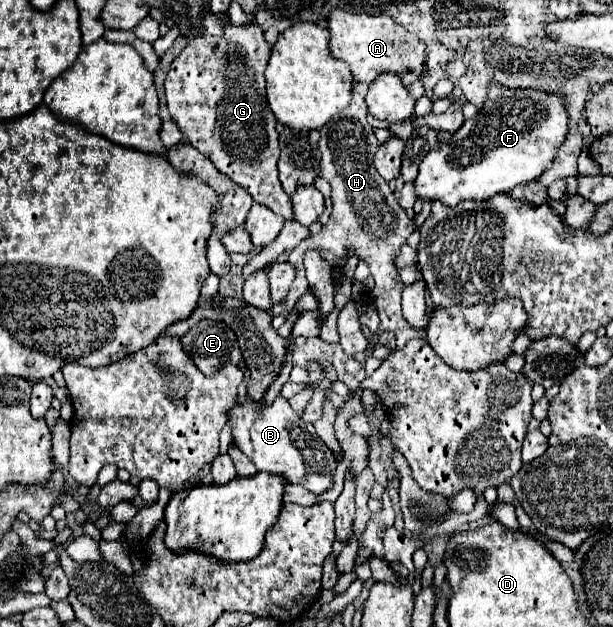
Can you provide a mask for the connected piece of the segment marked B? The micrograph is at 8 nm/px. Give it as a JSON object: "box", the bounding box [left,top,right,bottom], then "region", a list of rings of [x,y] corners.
{"box":[229,396,337,496],"region":[[[277,396],[277,400],[267,408],[261,408],[259,402],[247,398],[245,406],[235,404],[235,408],[229,412],[229,422],[233,426],[237,448],[251,458],[259,472],[279,474],[285,478],[285,482],[301,484],[305,490],[317,496],[333,486],[333,474],[337,468],[335,456],[319,440],[313,424],[299,418],[283,396]]]}

